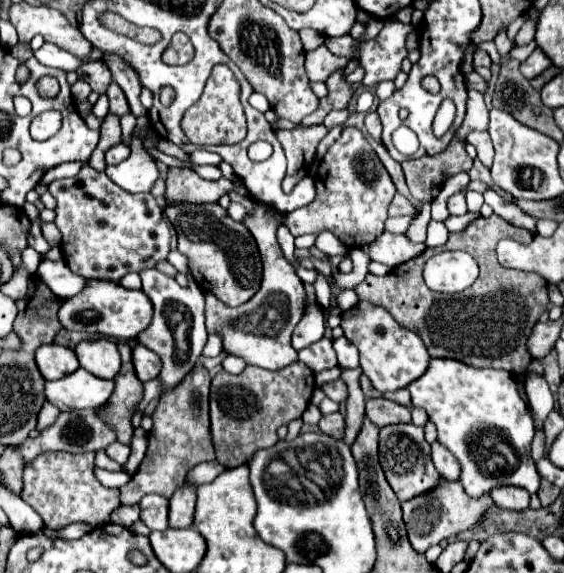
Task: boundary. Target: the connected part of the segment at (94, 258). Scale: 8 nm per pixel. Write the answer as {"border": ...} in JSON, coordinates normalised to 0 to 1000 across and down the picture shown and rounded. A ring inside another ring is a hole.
{"border":[[[147,288],[140,305],[87,323],[101,347],[98,393],[112,407],[108,435],[119,462],[154,487],[211,490],[222,476],[275,466],[296,452],[303,407],[268,337],[229,337],[190,312],[186,302]]]}

